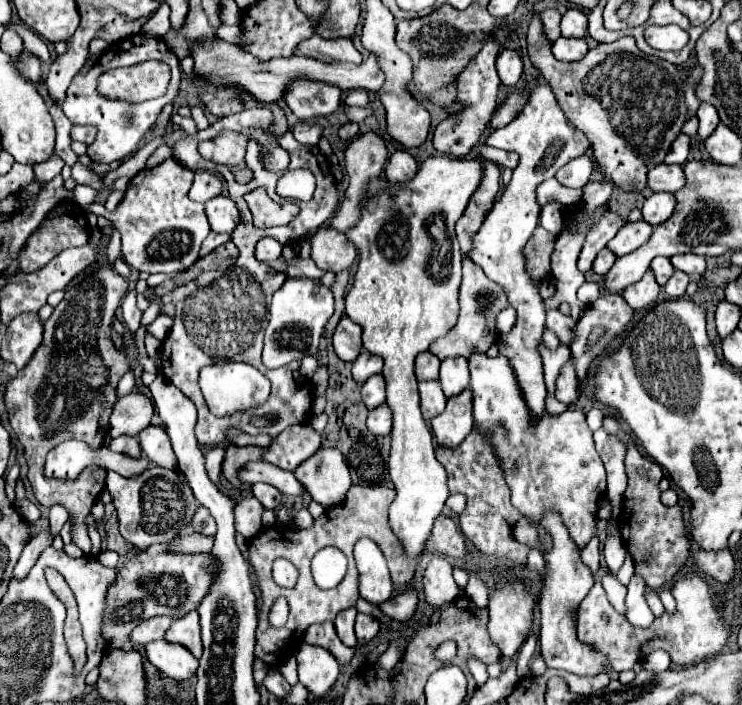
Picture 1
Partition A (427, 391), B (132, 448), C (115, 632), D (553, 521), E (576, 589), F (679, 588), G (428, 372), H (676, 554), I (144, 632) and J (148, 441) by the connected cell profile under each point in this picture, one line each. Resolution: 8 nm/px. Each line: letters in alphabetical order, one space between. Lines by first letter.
A
B
C
D E
F
G
H
I
J

